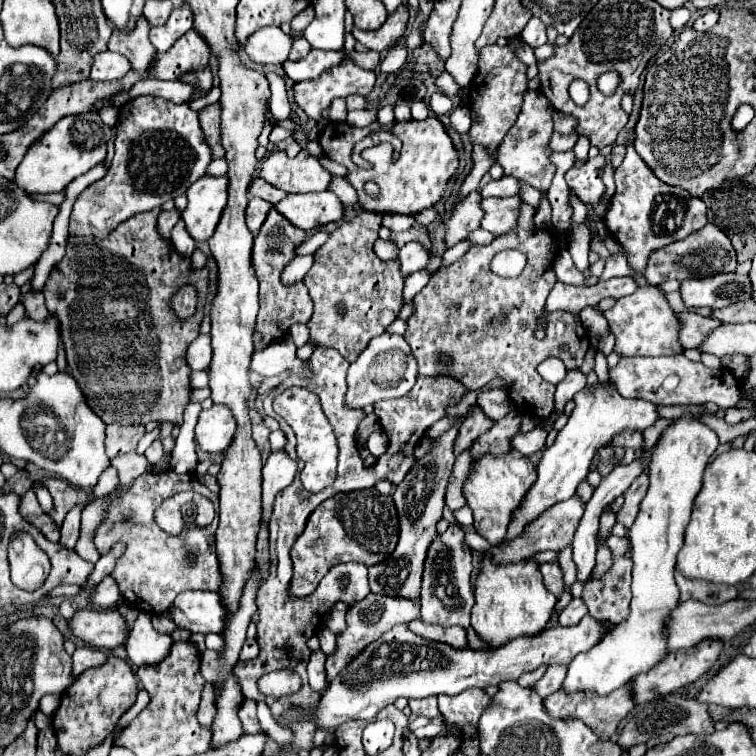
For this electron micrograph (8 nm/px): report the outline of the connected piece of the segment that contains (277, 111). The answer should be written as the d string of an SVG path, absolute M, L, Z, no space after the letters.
M274 72L265 74L268 79L271 98L270 98L270 111L273 116L280 120L289 119L290 103L288 101L287 90L285 81L282 77Z

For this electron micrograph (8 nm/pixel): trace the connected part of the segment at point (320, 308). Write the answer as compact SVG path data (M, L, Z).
M360 209L350 221L340 223L330 233L328 241L316 249L314 265L302 279L314 303L314 313L308 321L308 343L314 347L338 349L350 363L358 359L370 339L388 329L404 303L404 277L398 259L382 261L372 249L381 226L381 213Z

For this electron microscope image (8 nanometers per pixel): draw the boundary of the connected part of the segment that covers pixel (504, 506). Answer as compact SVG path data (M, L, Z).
M510 451L504 457L482 457L470 469L470 477L464 483L464 497L474 511L474 529L490 543L502 543L508 533L508 525L518 505L522 505L526 493L536 481L536 467L520 451Z

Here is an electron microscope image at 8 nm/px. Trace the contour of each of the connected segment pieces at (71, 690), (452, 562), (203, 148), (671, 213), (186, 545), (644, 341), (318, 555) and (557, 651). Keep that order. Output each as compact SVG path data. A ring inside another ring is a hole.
M110 655L104 665L86 669L66 689L60 707L52 717L52 727L58 737L58 749L64 755L84 755L114 729L114 723L122 717L122 713L126 713L134 705L136 695L138 679L128 661Z
M452 523L444 535L440 535L428 551L422 577L420 593L420 619L426 623L438 623L442 627L460 625L470 627L470 609L474 605L472 593L472 551L464 543L464 529L458 523Z
M154 95L136 97L120 107L116 131L116 153L106 177L86 187L74 203L70 217L72 235L106 237L128 217L162 207L168 199L184 195L212 161L210 147L198 125L198 111L186 103L176 105Z
M632 145L626 147L626 157L616 169L616 193L612 197L610 209L604 223L612 237L624 245L630 265L640 273L646 267L648 255L668 243L688 237L690 233L706 225L706 205L700 197L690 197L686 189L666 185L654 177L654 171L642 161Z
M172 469L162 471L160 475L144 473L128 493L116 499L106 515L106 521L98 527L94 543L100 553L110 551L116 541L126 543L126 553L118 559L112 577L118 581L122 595L142 611L166 611L174 597L182 591L192 589L208 589L218 591L222 585L222 573L218 565L216 545L212 531L204 533L190 533L190 535L168 535L162 531L154 519L154 511L160 507L162 501L172 497L178 491L196 491L204 493L212 499L212 491L208 491L196 475L178 475ZM200 537L200 539L198 539Z
M658 285L638 287L632 295L620 297L616 305L604 311L608 319L610 331L616 335L614 351L622 357L628 355L646 355L646 357L660 357L660 355L678 355L682 353L682 343L678 341L680 321L676 311L670 307L666 293Z
M362 489L350 493L338 493L326 499L308 517L304 533L292 545L294 577L290 583L290 593L294 597L310 595L320 579L336 563L358 561L364 565L382 563L396 547L398 541L398 515L392 497L380 495L376 489Z
M586 615L578 625L574 627L548 627L542 633L534 635L534 637L518 637L512 639L510 643L506 643L504 647L496 649L496 651L476 651L476 649L454 649L450 645L442 645L442 643L434 643L428 639L422 639L418 635L414 635L406 625L398 625L398 629L392 629L388 633L384 633L378 641L374 641L374 645L368 645L366 649L362 649L362 653L358 653L356 657L350 659L350 663L346 665L346 669L332 679L326 695L320 699L320 705L314 713L318 727L326 727L330 729L330 733L334 733L334 729L350 719L374 719L376 713L380 709L384 709L386 705L394 703L400 697L406 699L414 699L414 697L430 697L430 695L458 695L470 687L488 687L488 685L498 685L500 681L516 681L522 673L534 671L536 667L540 667L542 663L554 665L554 663L564 663L568 665L578 653L592 649L602 637L606 637L610 631L610 623L606 621L598 621L590 615Z

